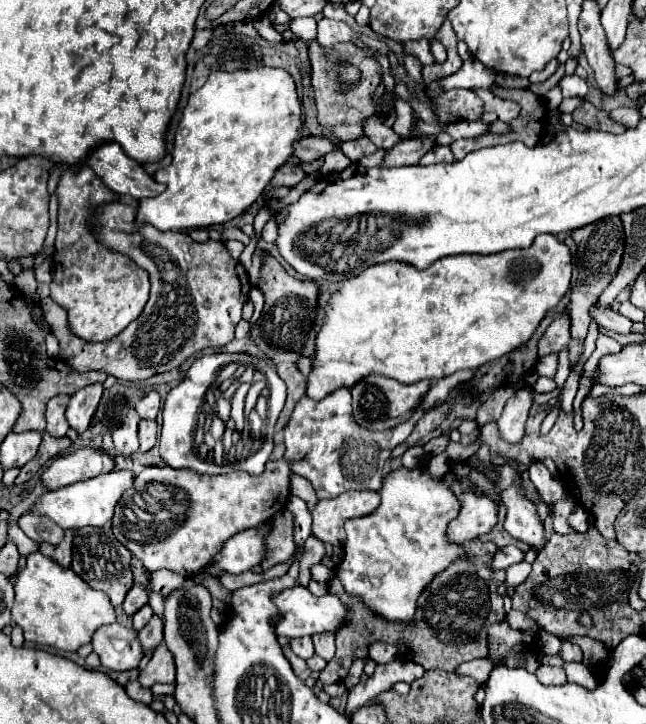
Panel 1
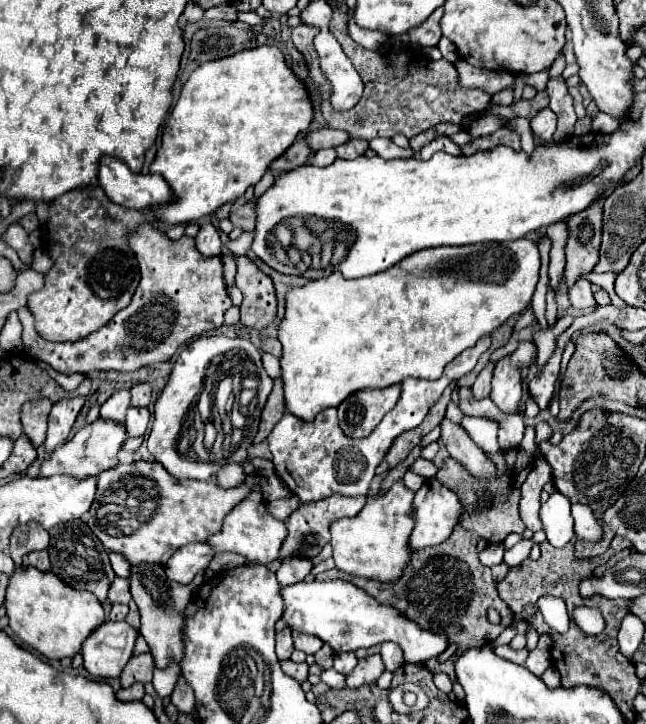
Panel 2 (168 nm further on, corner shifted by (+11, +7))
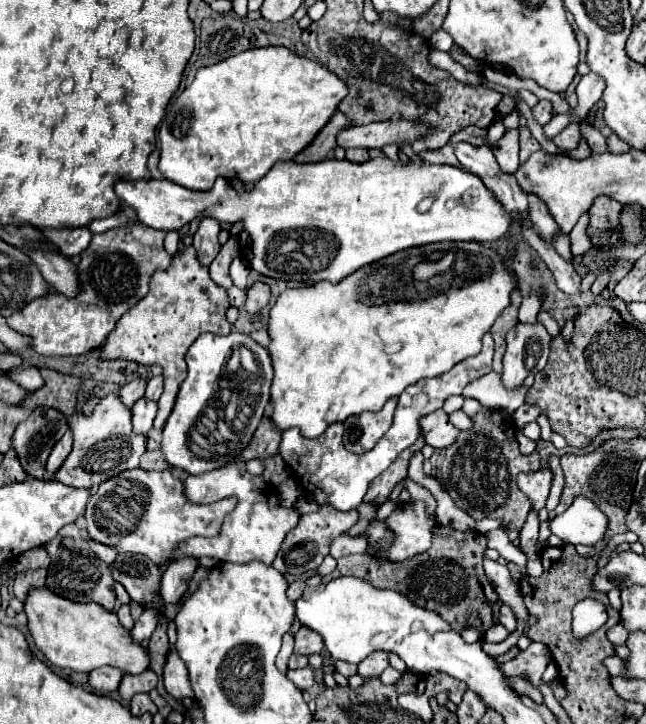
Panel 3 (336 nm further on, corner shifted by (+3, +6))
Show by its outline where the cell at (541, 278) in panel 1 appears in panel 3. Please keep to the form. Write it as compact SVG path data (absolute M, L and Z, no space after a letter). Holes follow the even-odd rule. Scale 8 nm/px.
M430 243L424 247L410 247L408 251L398 251L396 255L388 255L384 259L378 259L376 263L370 263L368 267L360 267L352 275L344 277L340 283L330 283L330 281L318 281L310 287L298 287L298 289L288 289L280 293L276 303L270 309L270 319L268 319L268 335L270 335L270 345L268 353L272 359L274 367L274 379L272 379L272 389L270 389L270 403L272 403L272 415L270 421L276 429L286 431L290 427L298 427L300 433L308 439L320 437L328 425L336 421L344 421L352 415L360 415L364 411L380 411L380 407L392 399L398 397L408 385L414 385L420 379L426 377L436 377L440 373L446 373L452 369L456 363L464 361L470 355L480 353L480 339L482 335L494 325L496 317L510 305L510 291L518 285L516 275L504 269L502 257L494 251L488 249L480 243Z

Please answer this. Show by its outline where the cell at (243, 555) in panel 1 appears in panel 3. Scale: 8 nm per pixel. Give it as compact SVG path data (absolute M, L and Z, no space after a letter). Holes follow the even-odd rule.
M184 557L184 559L174 561L166 569L166 573L162 575L162 587L160 587L160 595L164 603L176 603L184 595L188 581L194 575L196 567L198 567L196 559Z

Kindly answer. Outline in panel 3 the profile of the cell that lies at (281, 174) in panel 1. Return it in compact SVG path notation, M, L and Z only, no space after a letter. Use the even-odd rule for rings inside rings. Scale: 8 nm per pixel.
M336 111L334 117L330 119L330 123L316 135L316 139L312 141L312 145L308 145L304 151L300 151L294 161L296 163L318 163L324 161L336 147L336 137L342 129L350 127L352 123L348 123L346 115L342 111Z

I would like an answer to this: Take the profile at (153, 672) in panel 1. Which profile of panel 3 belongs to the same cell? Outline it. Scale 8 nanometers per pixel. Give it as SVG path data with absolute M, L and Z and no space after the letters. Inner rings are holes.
M146 669L140 675L124 675L118 693L124 701L130 701L136 693L150 693L152 689L156 689L156 683L158 683L156 673L152 669Z

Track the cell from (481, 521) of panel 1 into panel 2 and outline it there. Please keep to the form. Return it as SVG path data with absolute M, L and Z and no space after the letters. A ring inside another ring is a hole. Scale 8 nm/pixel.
M428 478L414 498L416 526L410 536L410 546L414 550L438 546L452 534L462 512L464 506L460 498L436 478Z

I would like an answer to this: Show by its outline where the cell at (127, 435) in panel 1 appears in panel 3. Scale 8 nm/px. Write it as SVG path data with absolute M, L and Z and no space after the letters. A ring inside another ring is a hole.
M134 379L130 383L126 383L122 389L120 389L120 399L126 407L132 407L142 395L144 395L144 389L146 389L146 379Z

